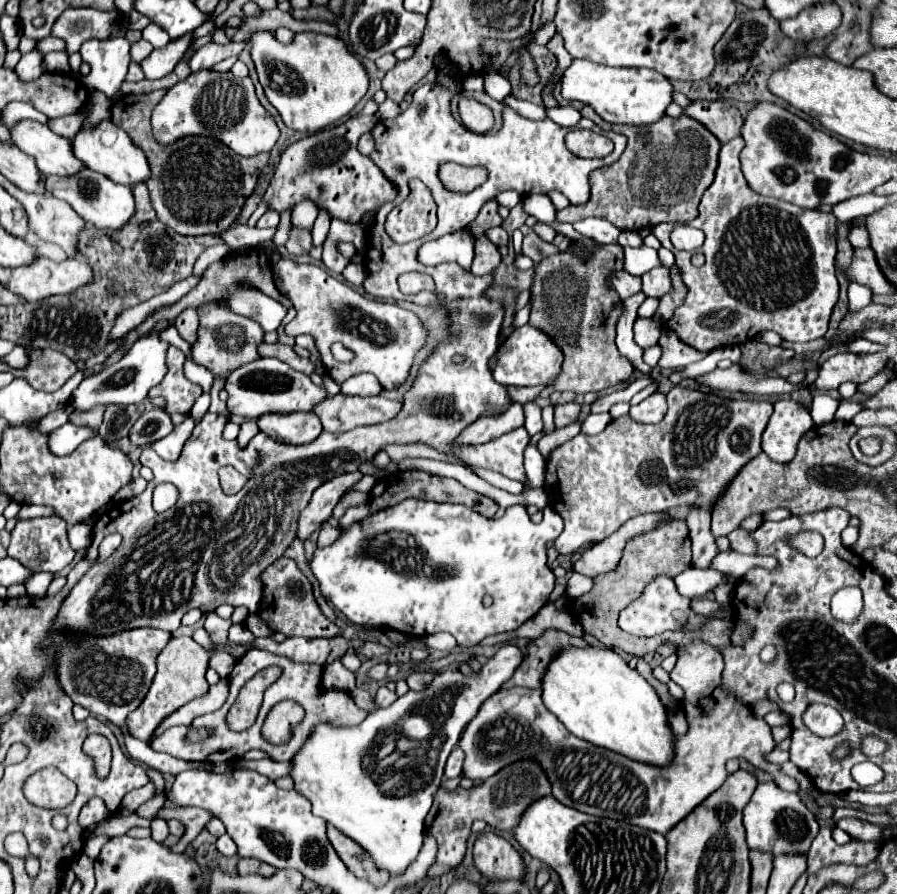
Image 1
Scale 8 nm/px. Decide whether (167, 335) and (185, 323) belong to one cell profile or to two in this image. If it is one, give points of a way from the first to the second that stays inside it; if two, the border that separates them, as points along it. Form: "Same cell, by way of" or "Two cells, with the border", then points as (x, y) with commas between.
Two cells, with the border (173, 323), (175, 325), (175, 328), (177, 328), (177, 332), (179, 332), (179, 336), (181, 336), (183, 340), (189, 342), (189, 344), (192, 347)

